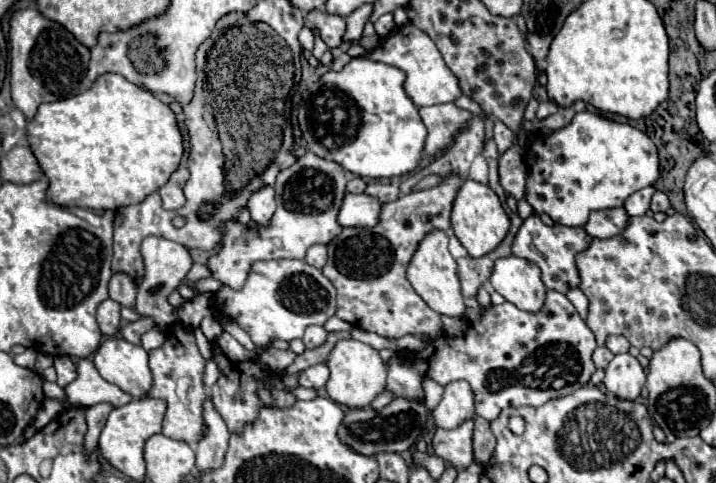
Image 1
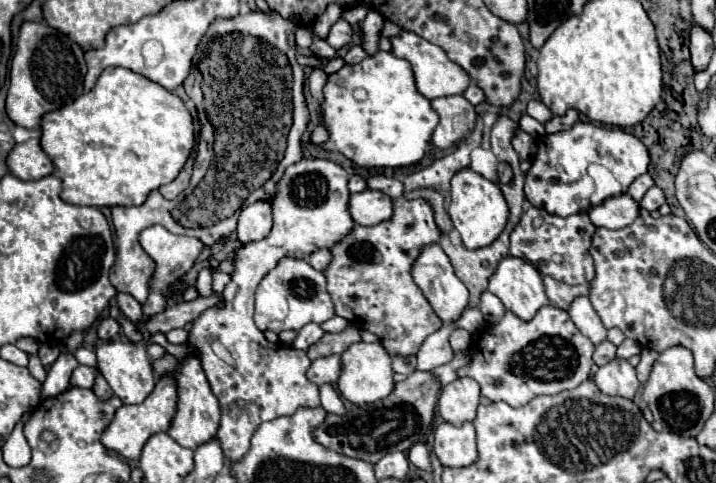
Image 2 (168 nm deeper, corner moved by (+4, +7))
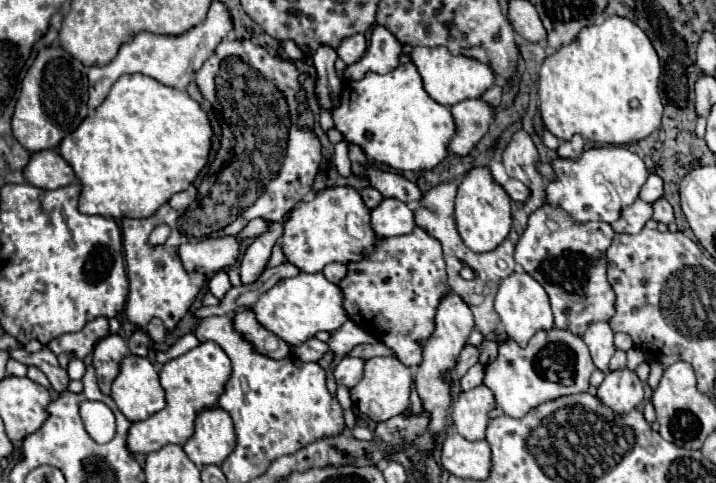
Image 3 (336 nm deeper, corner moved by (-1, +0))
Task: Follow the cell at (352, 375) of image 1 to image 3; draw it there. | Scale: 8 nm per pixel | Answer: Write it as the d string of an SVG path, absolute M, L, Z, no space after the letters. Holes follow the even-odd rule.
M372 357L366 361L362 381L352 387L352 403L358 407L360 413L364 413L372 421L392 419L410 409L412 385L412 373L404 363L398 361L398 357Z

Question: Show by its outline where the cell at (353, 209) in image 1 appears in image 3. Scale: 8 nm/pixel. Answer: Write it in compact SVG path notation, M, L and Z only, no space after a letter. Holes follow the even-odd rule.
M384 199L376 209L372 209L372 227L378 237L406 235L416 227L414 213L398 199Z

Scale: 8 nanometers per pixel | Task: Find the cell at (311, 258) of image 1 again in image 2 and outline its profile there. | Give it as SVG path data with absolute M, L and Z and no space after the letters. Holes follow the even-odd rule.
M319 248L319 250L315 250L313 254L309 254L305 260L307 260L315 270L325 270L327 264L331 262L331 252L329 252L327 248Z

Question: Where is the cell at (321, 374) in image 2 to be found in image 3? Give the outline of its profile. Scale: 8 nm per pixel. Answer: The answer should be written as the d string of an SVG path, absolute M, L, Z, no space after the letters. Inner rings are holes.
M344 357L336 371L334 371L334 379L338 385L346 385L346 387L354 387L364 375L364 361L356 359L356 357Z

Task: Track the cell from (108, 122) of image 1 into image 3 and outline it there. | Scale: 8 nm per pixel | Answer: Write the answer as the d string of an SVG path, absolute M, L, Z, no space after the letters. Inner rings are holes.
M122 75L110 89L104 103L88 115L80 127L60 143L60 155L72 165L82 183L78 209L88 215L102 215L110 219L146 219L158 207L168 203L174 193L186 191L196 181L208 153L212 149L210 119L186 91L166 87L148 75Z

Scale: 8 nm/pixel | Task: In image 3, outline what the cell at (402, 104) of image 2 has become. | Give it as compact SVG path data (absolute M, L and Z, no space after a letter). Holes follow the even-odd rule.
M402 63L386 75L368 73L358 83L348 81L332 117L334 127L346 141L360 145L372 161L396 171L434 169L448 155L448 143L456 133L450 109L436 103L424 91L422 77L414 63Z

